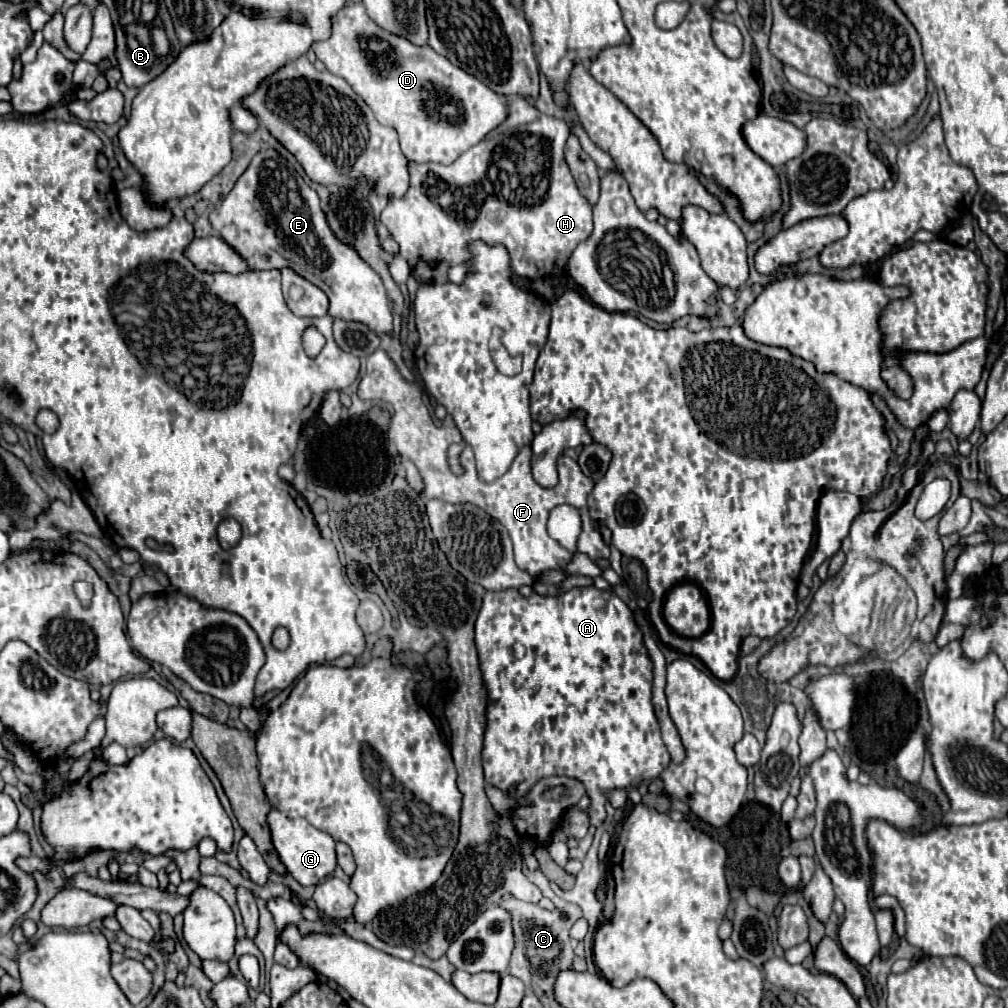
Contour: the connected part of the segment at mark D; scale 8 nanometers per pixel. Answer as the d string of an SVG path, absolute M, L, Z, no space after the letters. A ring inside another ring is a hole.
M349 4L345 8L339 10L337 16L333 16L333 34L329 40L317 42L311 46L317 54L317 58L327 66L327 70L335 76L345 78L351 88L367 102L367 106L373 110L375 118L383 124L383 126L391 126L397 130L399 134L399 142L401 142L401 152L411 160L411 162L439 162L439 164L451 164L457 160L459 154L463 154L467 148L475 146L479 140L483 140L483 136L487 136L487 132L491 132L493 128L497 128L505 118L507 118L507 98L499 96L497 92L491 92L491 88L487 88L481 80L477 80L475 76L463 72L461 68L453 66L445 56L437 54L431 46L413 46L409 40L393 36L385 30L381 30L365 12L363 4ZM363 38L377 38L381 42L389 42L389 52L387 52L387 68L379 70L377 68L377 60L371 52L361 48L361 40ZM439 92L441 100L459 100L463 104L463 116L461 116L461 124L451 124L449 120L441 120L437 118L439 112L435 112L433 116L427 112L427 98L431 94Z

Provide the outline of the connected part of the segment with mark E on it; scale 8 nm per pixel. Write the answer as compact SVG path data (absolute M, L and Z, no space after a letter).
M261 150L253 156L245 174L209 220L213 230L249 262L251 270L289 266L327 294L333 318L363 322L377 334L393 332L393 316L379 274L355 248L335 240L317 192L301 180L277 150Z

